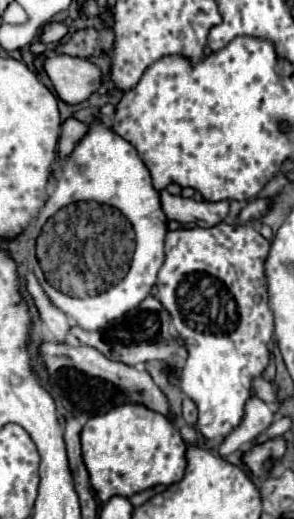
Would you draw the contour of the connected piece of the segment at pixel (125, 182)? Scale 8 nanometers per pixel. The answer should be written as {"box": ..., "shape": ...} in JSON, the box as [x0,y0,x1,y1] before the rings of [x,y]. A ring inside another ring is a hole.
{"box":[28,120,168,330],"shape":[[[92,120],[84,138],[76,144],[72,156],[68,158],[68,162],[64,166],[62,176],[56,182],[54,194],[48,198],[38,220],[32,223],[31,231],[41,232],[44,222],[50,216],[54,216],[60,208],[80,202],[80,200],[94,200],[100,204],[110,204],[110,206],[118,208],[134,226],[136,250],[134,250],[134,258],[130,262],[130,270],[124,276],[124,280],[120,284],[116,284],[114,288],[110,288],[108,292],[104,292],[104,296],[90,296],[88,300],[76,300],[72,296],[64,296],[62,292],[56,292],[56,288],[52,288],[44,280],[44,273],[35,256],[35,236],[29,240],[28,264],[33,272],[36,272],[40,284],[46,290],[46,294],[50,296],[52,304],[56,304],[68,316],[72,316],[80,328],[100,330],[108,322],[112,322],[112,320],[120,318],[122,314],[126,314],[128,310],[136,308],[150,294],[150,290],[156,282],[158,270],[164,262],[164,236],[168,230],[168,220],[160,208],[160,196],[152,186],[150,172],[144,166],[144,162],[140,160],[136,148],[130,142],[126,142],[120,134],[116,134],[110,126],[102,124],[100,120]]]}

